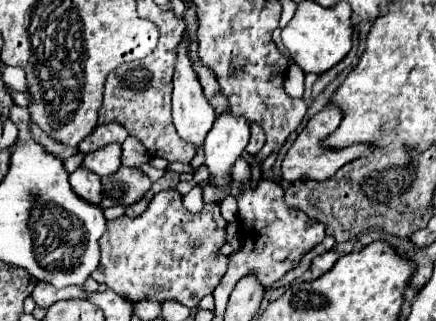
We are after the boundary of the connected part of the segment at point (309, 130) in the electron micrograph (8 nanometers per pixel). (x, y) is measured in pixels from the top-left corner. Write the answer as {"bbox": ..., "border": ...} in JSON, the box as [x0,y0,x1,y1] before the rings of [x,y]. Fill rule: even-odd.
{"bbox":[283,104,375,182],"border":[[[329,104],[325,106],[321,112],[317,112],[309,124],[305,126],[305,130],[299,134],[299,138],[295,140],[295,144],[289,148],[285,160],[283,160],[283,180],[285,182],[297,182],[297,180],[327,180],[331,178],[343,164],[347,164],[349,160],[355,160],[359,158],[361,154],[365,154],[367,150],[373,150],[375,146],[371,144],[357,144],[357,146],[347,146],[347,148],[327,148],[323,146],[323,140],[335,132],[339,128],[343,120],[343,112],[341,108],[337,108],[335,104]]]}

